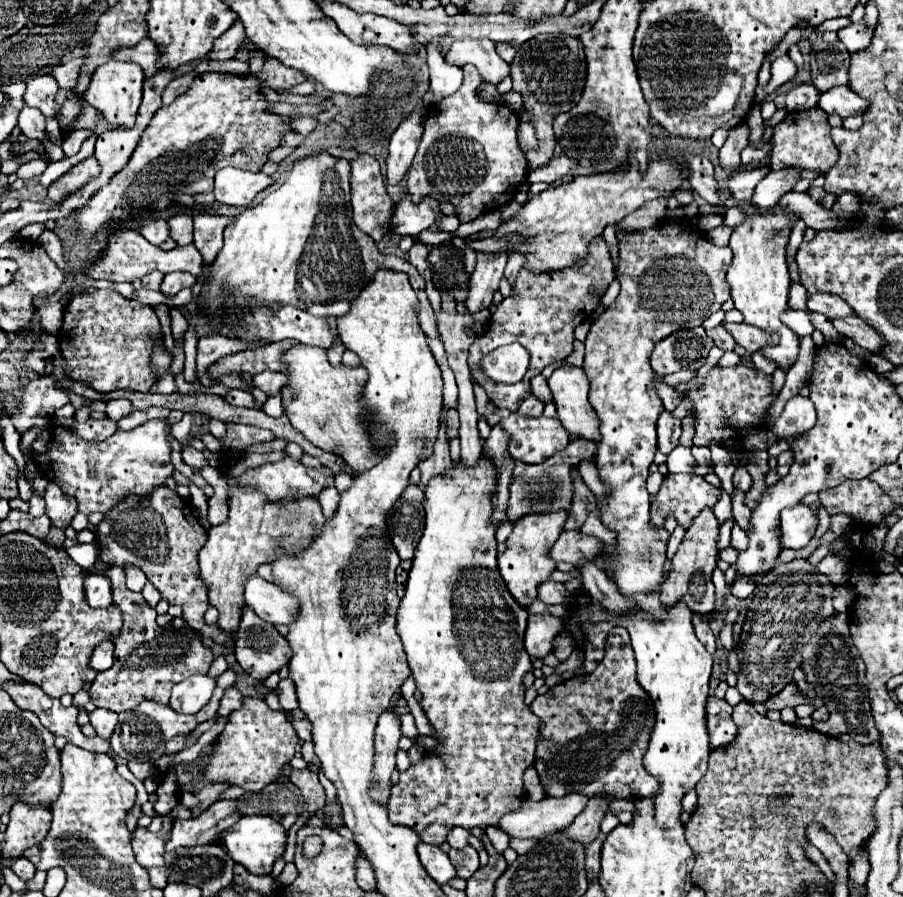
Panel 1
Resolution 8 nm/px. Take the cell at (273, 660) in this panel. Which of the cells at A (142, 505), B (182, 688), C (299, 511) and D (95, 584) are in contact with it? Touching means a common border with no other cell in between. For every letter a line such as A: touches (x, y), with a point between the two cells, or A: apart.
A: touches (233, 643)
B: apart
C: touches (239, 619)
D: apart

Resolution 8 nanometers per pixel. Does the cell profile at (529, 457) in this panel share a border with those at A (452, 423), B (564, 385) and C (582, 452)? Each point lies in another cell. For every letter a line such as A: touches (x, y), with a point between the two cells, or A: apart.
A: apart
B: touches (564, 426)
C: touches (546, 458)

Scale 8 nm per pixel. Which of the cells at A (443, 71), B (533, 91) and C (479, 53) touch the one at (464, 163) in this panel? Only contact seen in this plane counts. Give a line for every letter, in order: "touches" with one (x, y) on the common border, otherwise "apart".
A: touches (451, 93)
B: touches (526, 161)
C: touches (477, 68)

